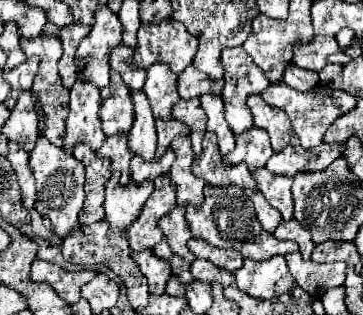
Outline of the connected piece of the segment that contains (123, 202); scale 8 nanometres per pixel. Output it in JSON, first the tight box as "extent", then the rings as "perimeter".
{"extent":[105,173,153,233],"perimeter":[[[119,173],[111,175],[111,179],[105,185],[105,223],[109,225],[109,233],[127,233],[127,229],[137,221],[139,209],[143,209],[147,197],[153,191],[153,183],[135,185],[133,181],[129,185],[119,183]]]}

